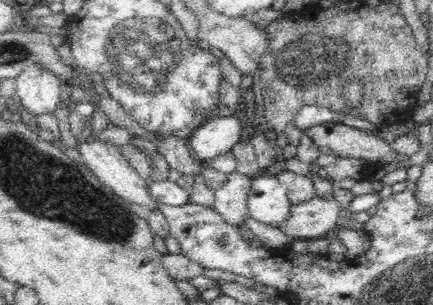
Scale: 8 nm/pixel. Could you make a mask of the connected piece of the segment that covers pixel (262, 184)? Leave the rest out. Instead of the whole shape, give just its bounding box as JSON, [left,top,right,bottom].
[248,172,292,228]

